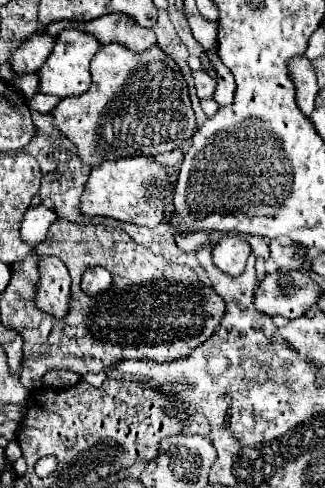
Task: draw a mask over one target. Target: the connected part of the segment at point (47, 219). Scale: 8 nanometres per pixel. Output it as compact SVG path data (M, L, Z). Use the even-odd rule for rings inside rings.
M43 204L35 206L35 208L29 208L25 218L23 218L23 224L21 224L21 238L29 246L37 246L39 242L45 240L47 230L55 220L57 220L55 210L49 210Z

